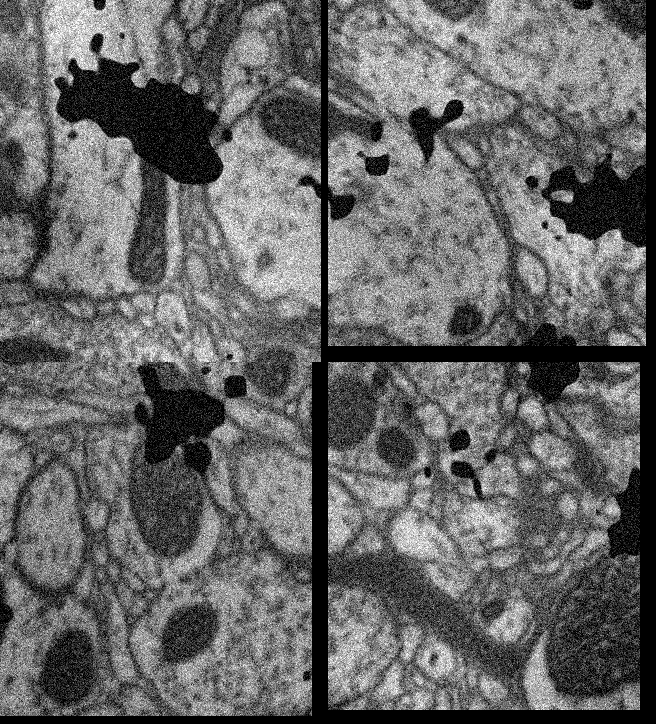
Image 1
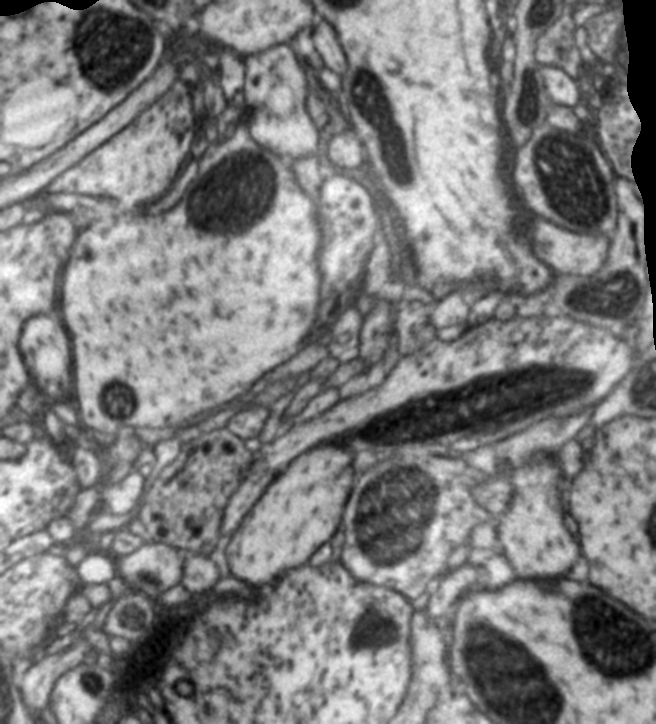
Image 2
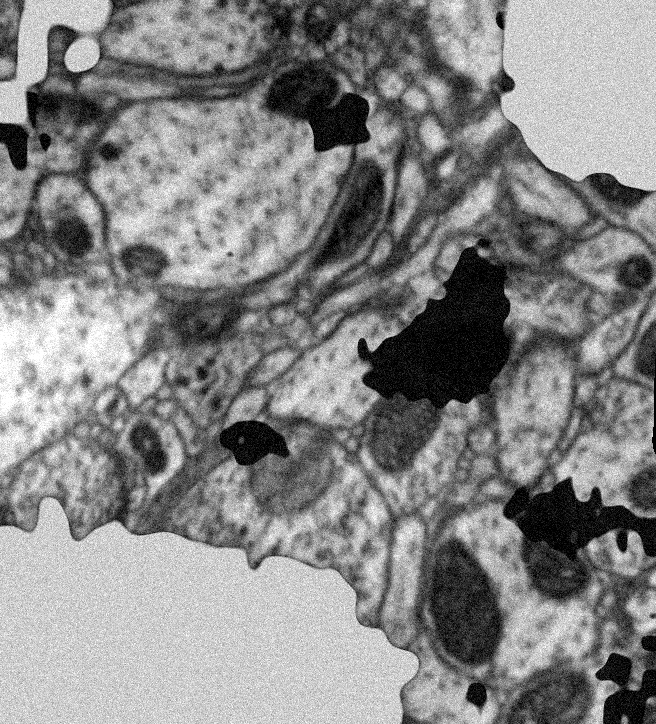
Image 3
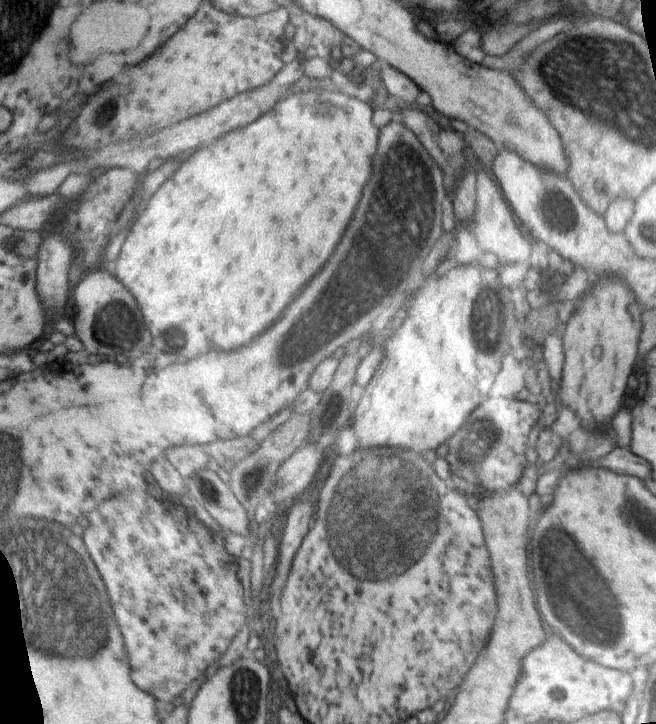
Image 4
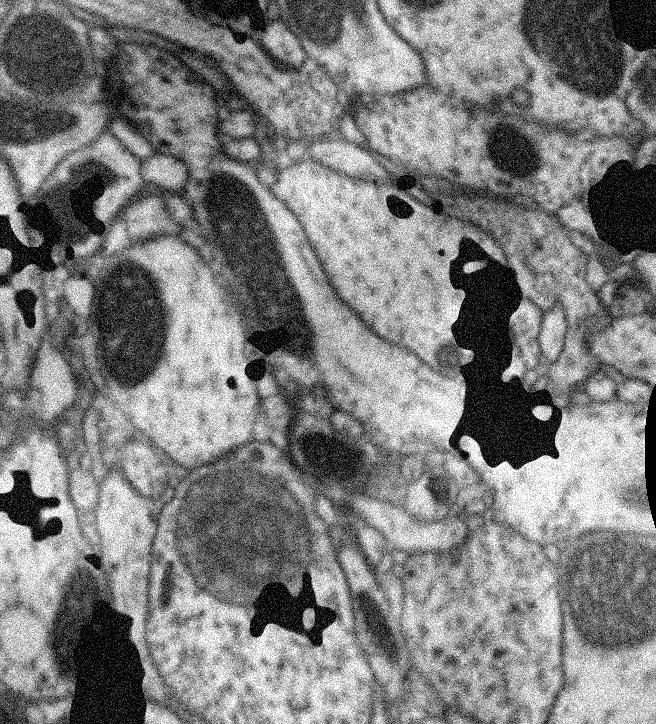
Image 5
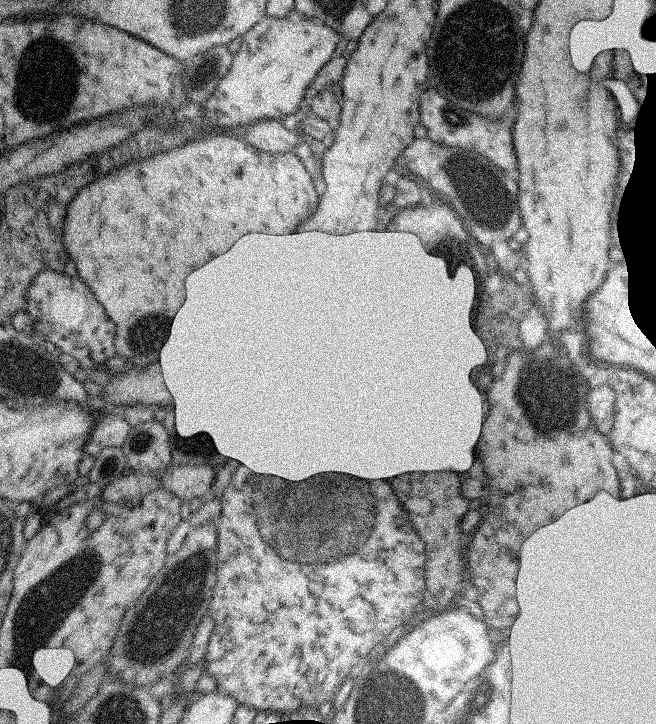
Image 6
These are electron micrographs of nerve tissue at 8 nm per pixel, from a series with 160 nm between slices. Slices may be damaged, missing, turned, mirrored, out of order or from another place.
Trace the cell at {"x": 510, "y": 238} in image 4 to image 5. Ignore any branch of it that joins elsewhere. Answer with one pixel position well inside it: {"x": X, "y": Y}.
{"x": 147, "y": 216}

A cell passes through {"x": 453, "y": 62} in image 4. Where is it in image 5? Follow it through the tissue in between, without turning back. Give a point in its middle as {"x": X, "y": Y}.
{"x": 279, "y": 41}

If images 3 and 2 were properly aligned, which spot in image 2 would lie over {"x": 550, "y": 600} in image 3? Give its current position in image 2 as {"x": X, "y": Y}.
{"x": 598, "y": 662}

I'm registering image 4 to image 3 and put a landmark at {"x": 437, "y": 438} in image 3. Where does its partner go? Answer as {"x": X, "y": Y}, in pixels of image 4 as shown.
{"x": 520, "y": 448}

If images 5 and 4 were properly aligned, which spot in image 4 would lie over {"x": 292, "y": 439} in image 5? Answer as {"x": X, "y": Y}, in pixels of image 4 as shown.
{"x": 329, "y": 419}

